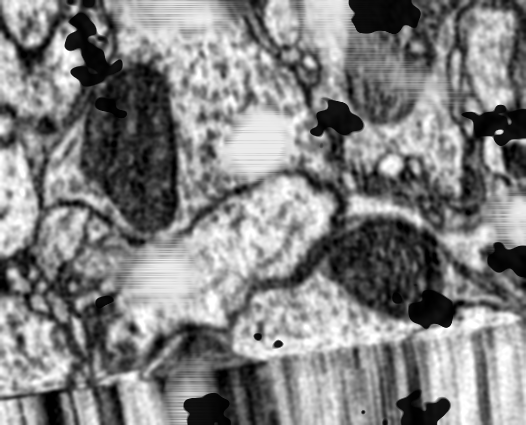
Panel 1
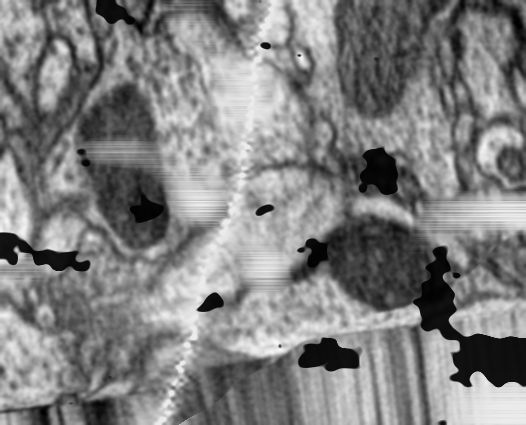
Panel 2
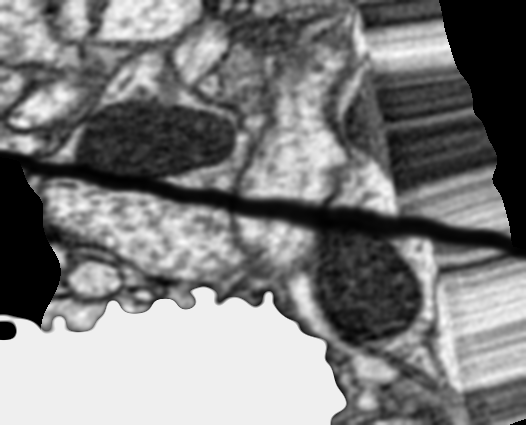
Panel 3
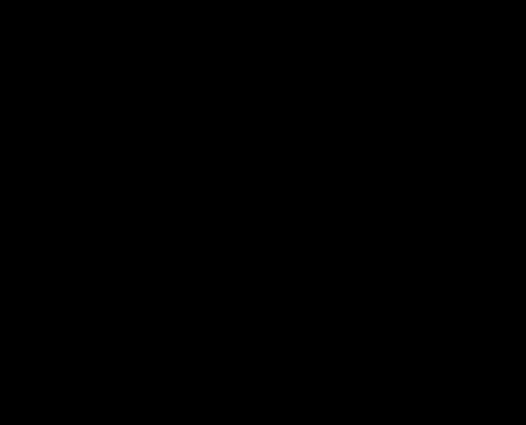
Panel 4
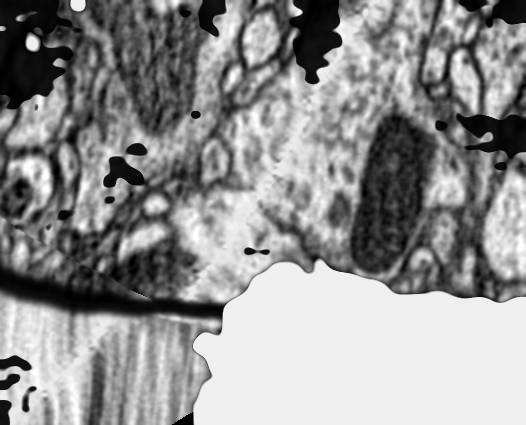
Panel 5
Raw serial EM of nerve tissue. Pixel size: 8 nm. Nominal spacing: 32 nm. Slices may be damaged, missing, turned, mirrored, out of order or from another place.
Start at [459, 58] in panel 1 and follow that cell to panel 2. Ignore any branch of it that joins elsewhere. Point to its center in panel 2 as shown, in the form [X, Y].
[447, 48]

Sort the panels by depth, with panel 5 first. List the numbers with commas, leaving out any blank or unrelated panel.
5, 2, 3, 1

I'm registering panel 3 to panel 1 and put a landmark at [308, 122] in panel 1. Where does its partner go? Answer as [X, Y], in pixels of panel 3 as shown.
[198, 273]

